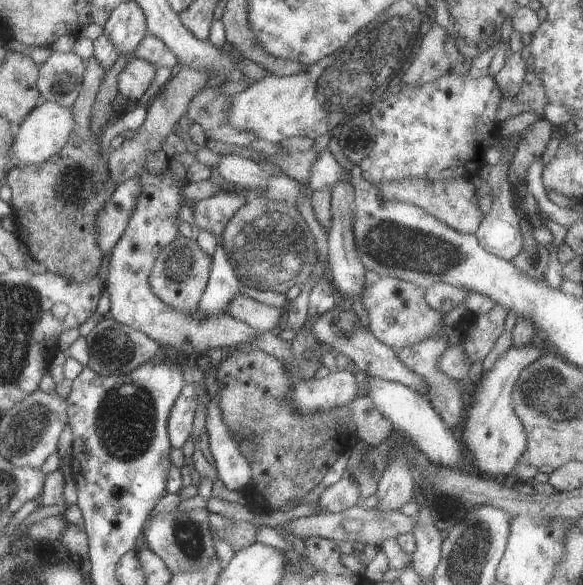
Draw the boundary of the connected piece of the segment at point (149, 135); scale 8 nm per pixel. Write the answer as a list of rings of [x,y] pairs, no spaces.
[[[186,66],[174,69],[171,77],[167,80],[154,102],[147,107],[146,118],[138,129],[134,130],[135,136],[131,140],[124,140],[119,149],[109,150],[107,154],[107,168],[110,179],[116,185],[138,176],[142,170],[144,157],[153,150],[162,150],[164,140],[172,135],[173,126],[178,124],[179,119],[185,115],[190,100],[201,90],[207,81],[203,73],[195,72]]]

